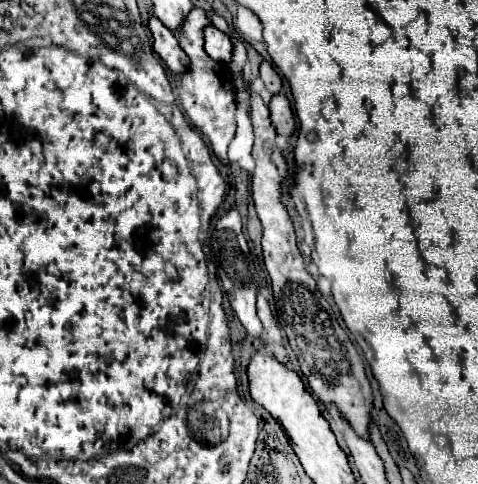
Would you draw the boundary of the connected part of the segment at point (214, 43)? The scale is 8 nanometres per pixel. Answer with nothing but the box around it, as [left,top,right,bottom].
[204,25,232,63]

